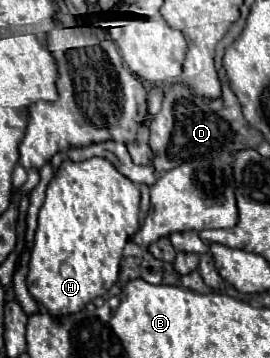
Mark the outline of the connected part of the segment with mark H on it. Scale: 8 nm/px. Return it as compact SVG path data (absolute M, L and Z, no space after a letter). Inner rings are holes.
M93 156L83 162L63 160L47 186L45 202L37 216L37 232L29 262L27 286L31 296L41 302L51 316L67 316L79 312L89 300L103 296L117 280L119 262L127 240L139 230L139 204L141 194L137 184L119 174L111 162Z

